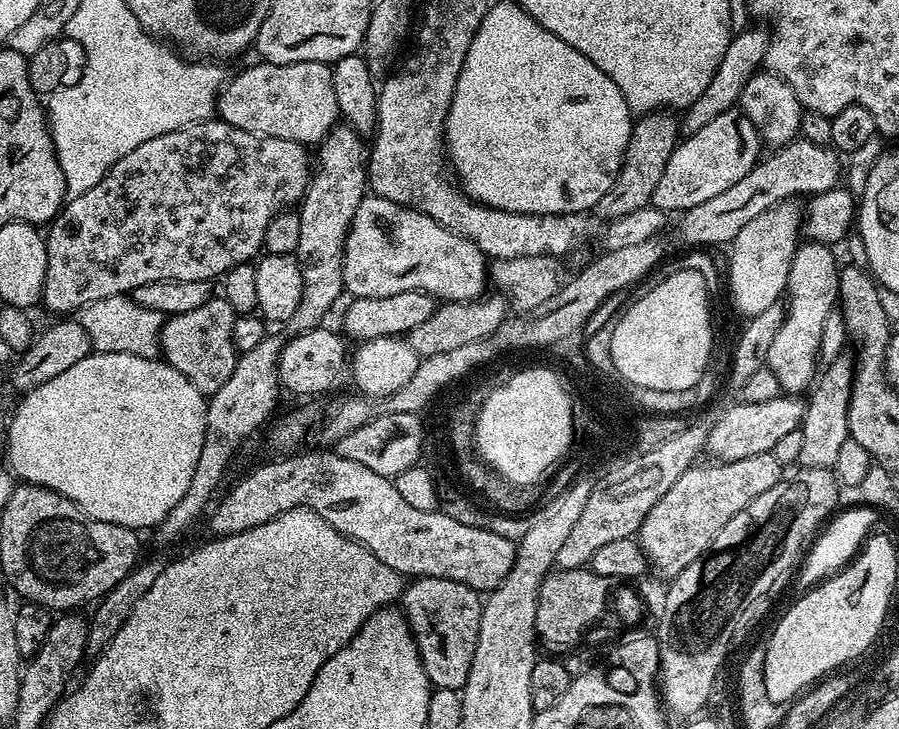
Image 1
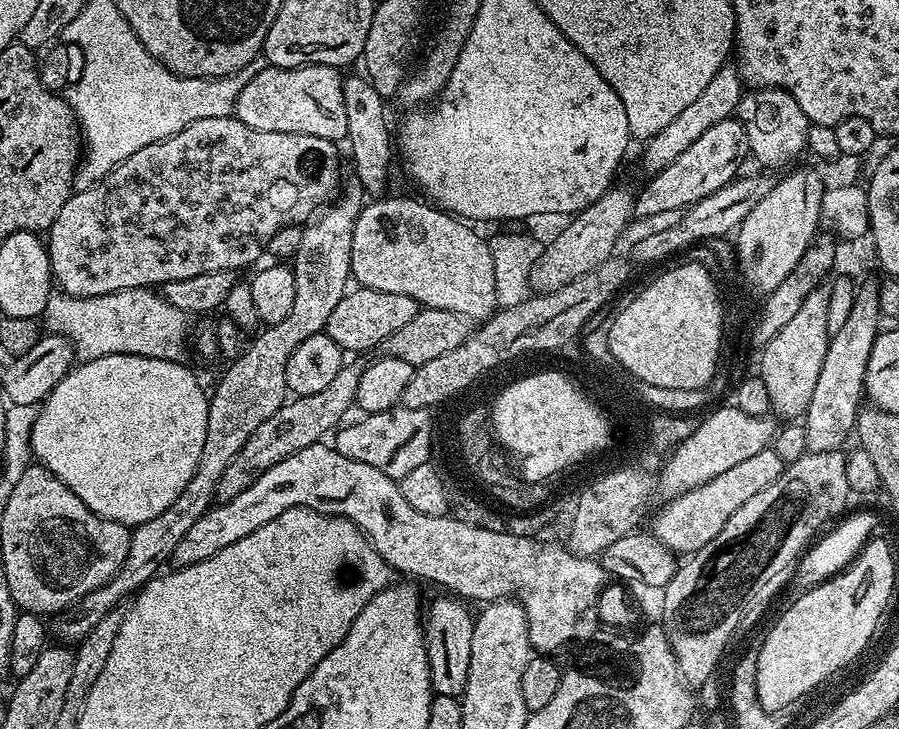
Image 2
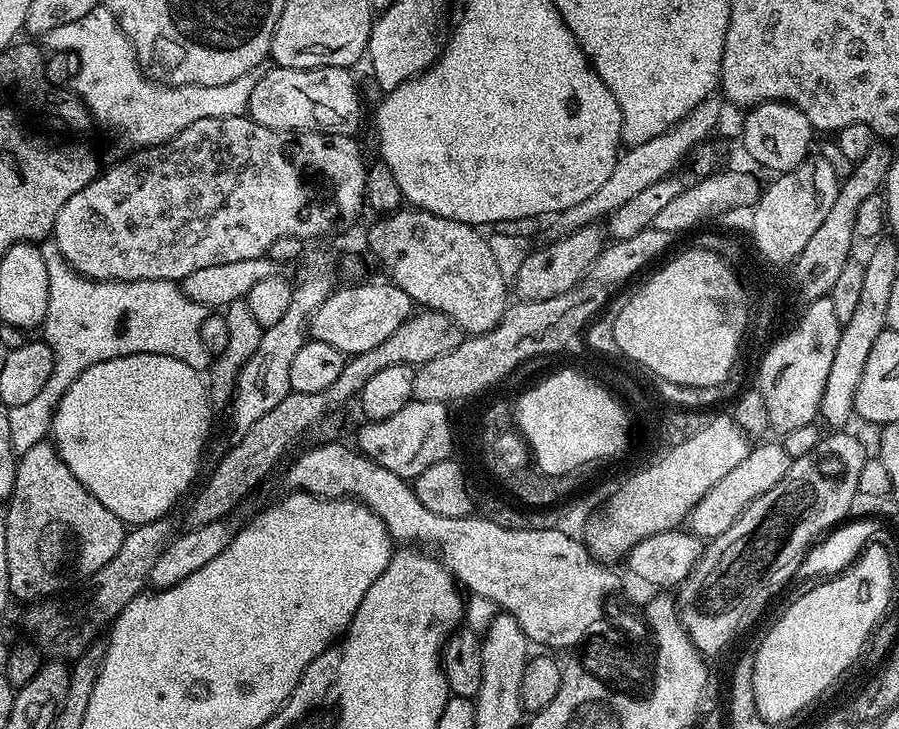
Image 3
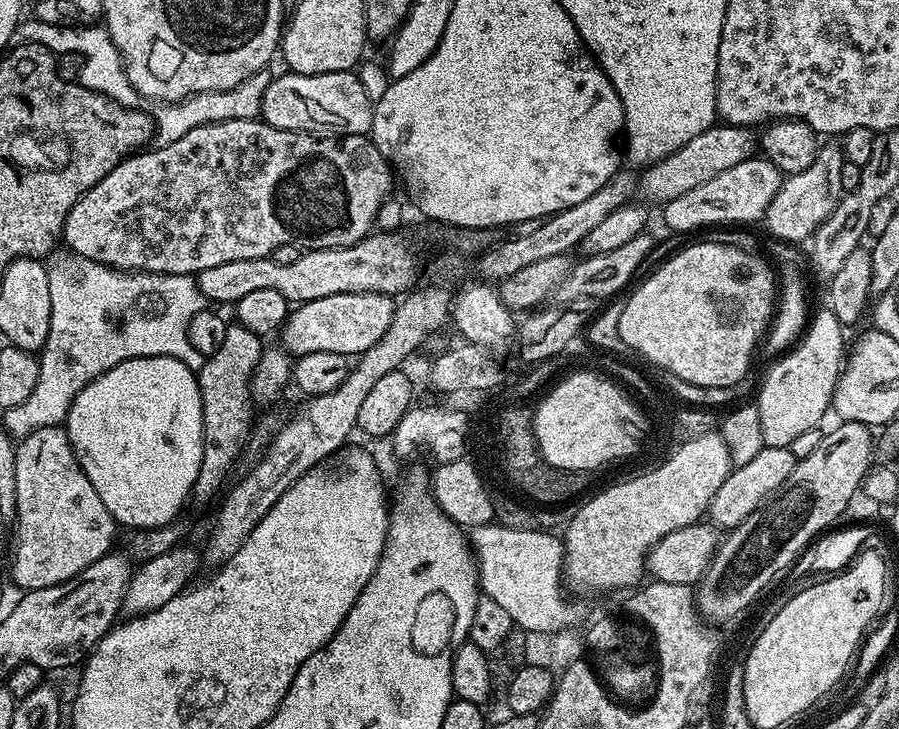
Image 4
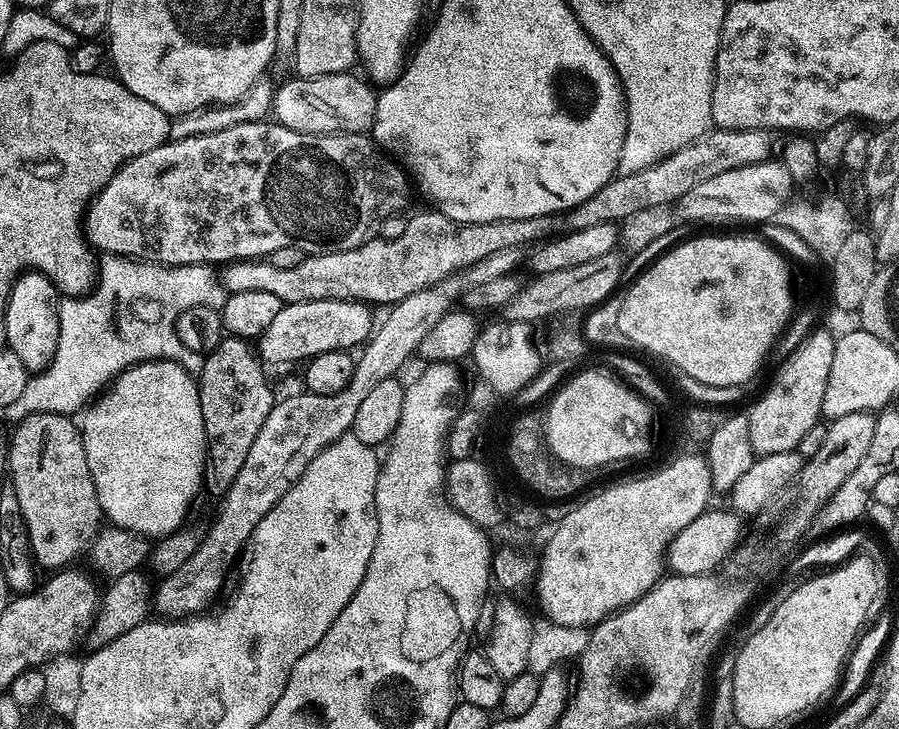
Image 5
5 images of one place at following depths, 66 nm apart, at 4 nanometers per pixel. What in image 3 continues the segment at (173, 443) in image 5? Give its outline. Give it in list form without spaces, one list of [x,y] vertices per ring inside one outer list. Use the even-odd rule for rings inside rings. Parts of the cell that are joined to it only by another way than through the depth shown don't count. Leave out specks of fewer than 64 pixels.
[[[130,354],[122,358],[110,358],[106,362],[98,362],[90,366],[82,373],[76,381],[62,394],[62,398],[56,407],[56,413],[52,419],[50,429],[51,443],[55,444],[57,454],[66,462],[70,474],[106,506],[118,519],[124,521],[125,525],[135,526],[154,522],[158,518],[169,515],[172,507],[184,496],[184,491],[196,480],[196,471],[200,468],[200,455],[204,452],[204,443],[208,440],[208,419],[214,411],[213,405],[208,399],[208,386],[205,377],[201,373],[195,372],[186,362],[182,362],[173,356],[166,354]]]

